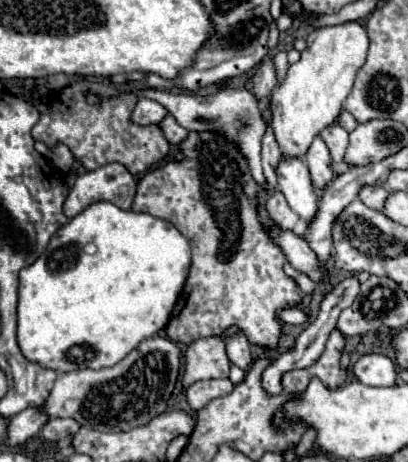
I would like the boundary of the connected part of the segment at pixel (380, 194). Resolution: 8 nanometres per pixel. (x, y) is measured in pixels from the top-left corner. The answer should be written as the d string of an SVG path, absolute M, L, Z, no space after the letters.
M384 185L382 187L362 187L362 191L360 191L362 203L366 203L368 207L378 209L378 211L384 207L384 201L388 199L388 195L390 195L390 191Z

